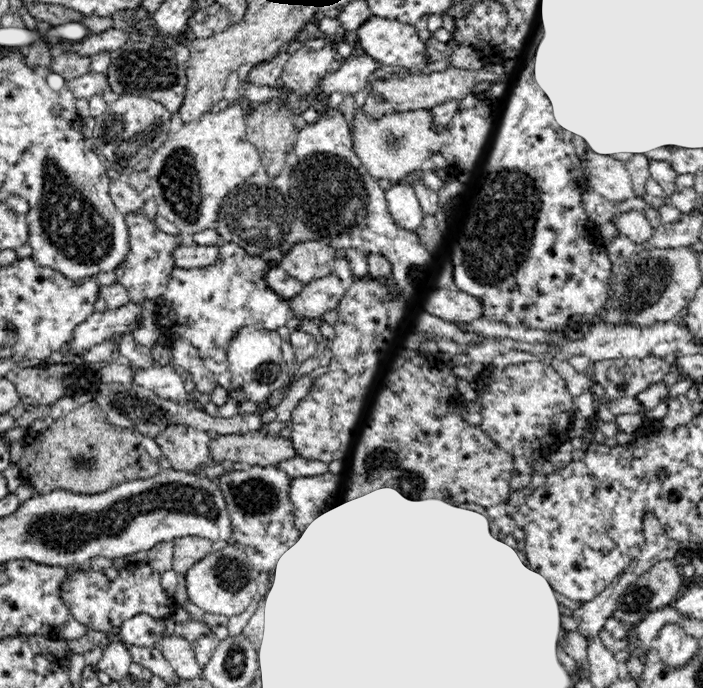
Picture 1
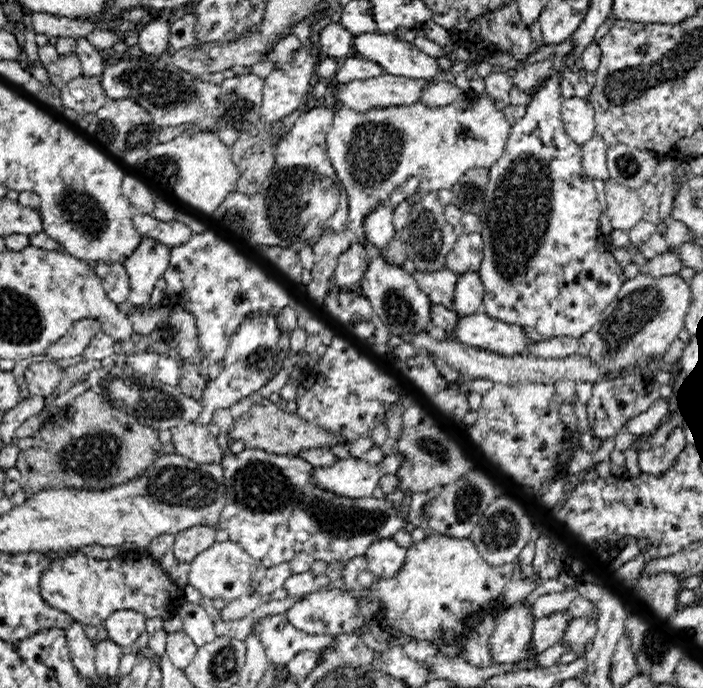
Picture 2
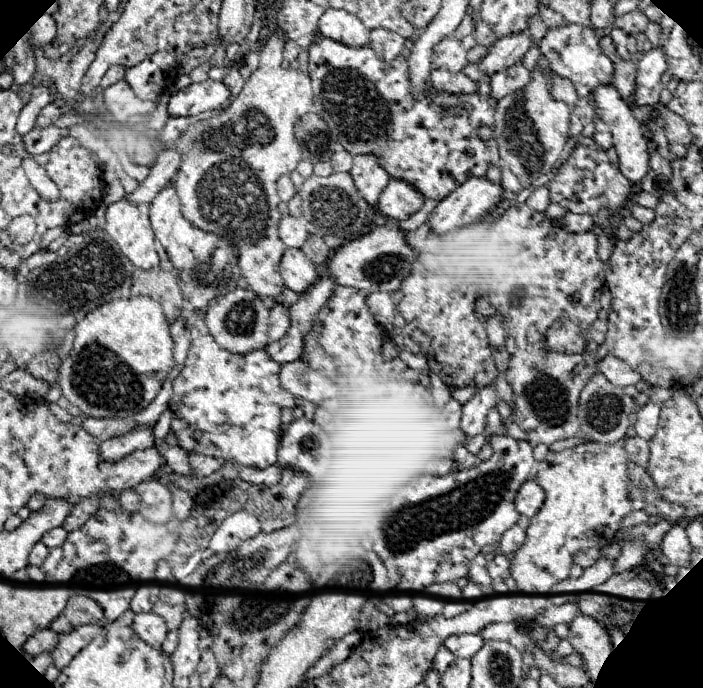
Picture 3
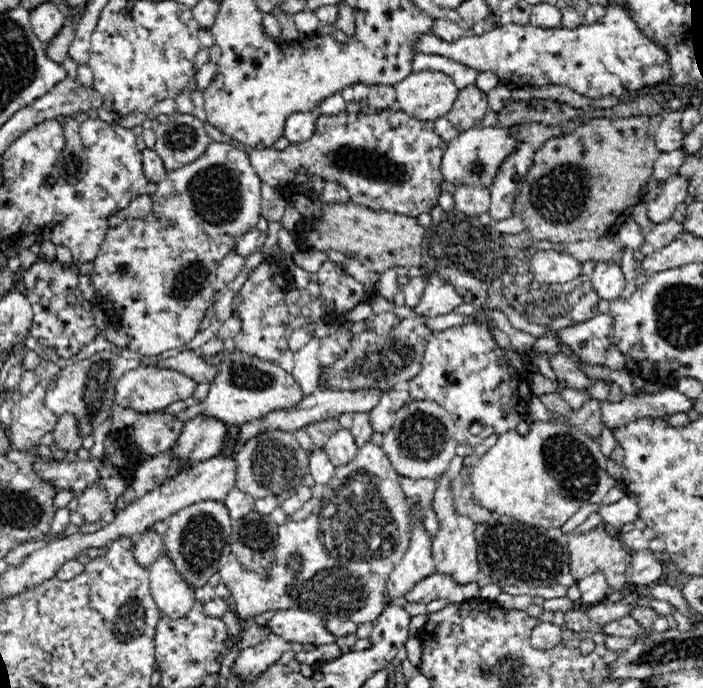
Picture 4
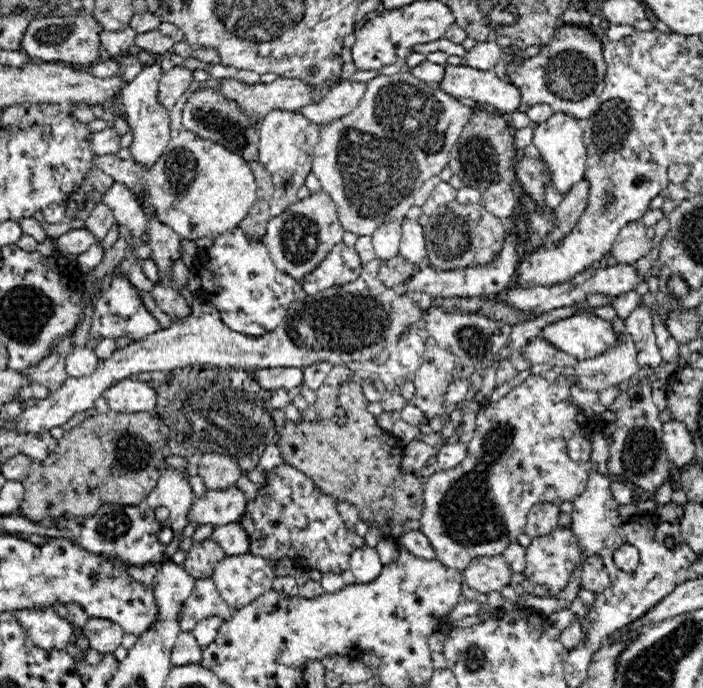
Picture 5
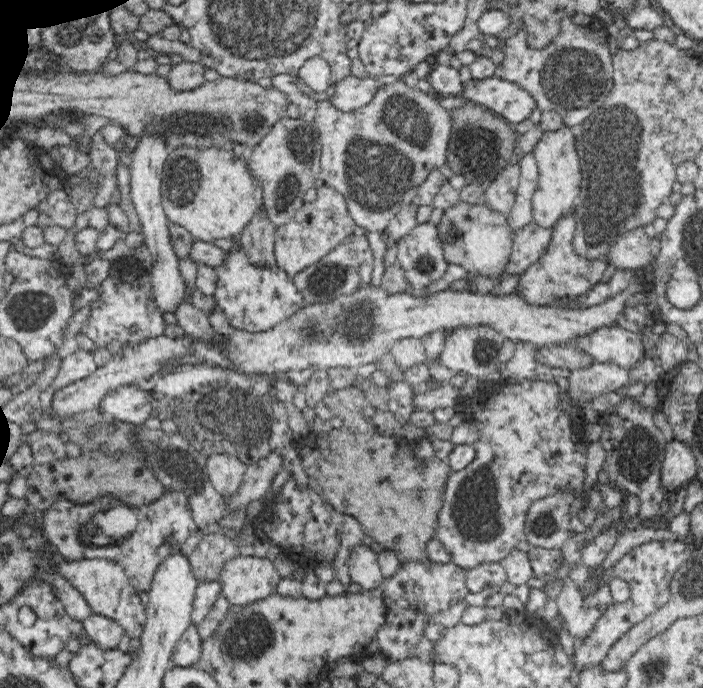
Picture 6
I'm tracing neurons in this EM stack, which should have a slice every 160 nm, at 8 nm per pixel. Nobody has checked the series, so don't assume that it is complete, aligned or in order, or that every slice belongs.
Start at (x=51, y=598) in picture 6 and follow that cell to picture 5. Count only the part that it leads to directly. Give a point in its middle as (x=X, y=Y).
(x=47, y=629)

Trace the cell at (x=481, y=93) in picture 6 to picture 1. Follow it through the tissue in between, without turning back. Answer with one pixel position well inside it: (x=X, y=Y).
(x=389, y=42)

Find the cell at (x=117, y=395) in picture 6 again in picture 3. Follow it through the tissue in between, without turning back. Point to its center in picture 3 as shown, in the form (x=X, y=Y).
(x=238, y=527)

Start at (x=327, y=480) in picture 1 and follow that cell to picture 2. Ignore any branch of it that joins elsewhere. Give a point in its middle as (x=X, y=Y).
(x=349, y=477)

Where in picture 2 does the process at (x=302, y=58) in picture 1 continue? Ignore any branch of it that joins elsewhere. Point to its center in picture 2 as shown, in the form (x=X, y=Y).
(x=285, y=90)

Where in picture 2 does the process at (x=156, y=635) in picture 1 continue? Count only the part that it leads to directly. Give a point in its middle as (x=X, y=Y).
(x=124, y=627)

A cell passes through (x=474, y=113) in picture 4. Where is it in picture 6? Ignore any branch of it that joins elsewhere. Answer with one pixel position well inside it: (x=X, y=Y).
(x=207, y=561)

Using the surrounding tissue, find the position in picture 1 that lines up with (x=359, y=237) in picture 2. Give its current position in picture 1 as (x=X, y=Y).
(x=394, y=231)

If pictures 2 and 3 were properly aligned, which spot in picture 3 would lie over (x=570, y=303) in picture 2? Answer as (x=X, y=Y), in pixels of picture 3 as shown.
(x=469, y=144)

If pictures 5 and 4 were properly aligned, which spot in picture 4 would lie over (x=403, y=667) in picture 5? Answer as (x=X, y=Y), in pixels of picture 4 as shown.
(x=247, y=34)

